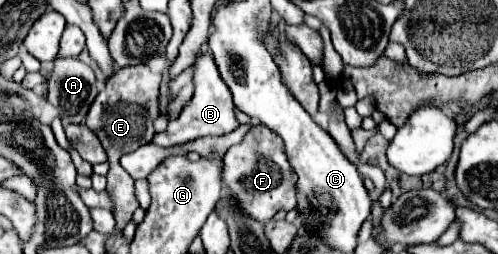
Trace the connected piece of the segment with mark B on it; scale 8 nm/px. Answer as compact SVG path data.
M208 51L196 53L192 71L194 71L194 95L192 95L190 103L182 109L182 117L178 117L176 121L170 121L168 131L154 135L152 143L156 143L158 147L172 147L172 145L186 143L186 141L192 141L192 139L198 139L204 135L224 135L224 133L234 131L240 125L234 117L234 103L232 103L230 89L220 79L216 63Z

